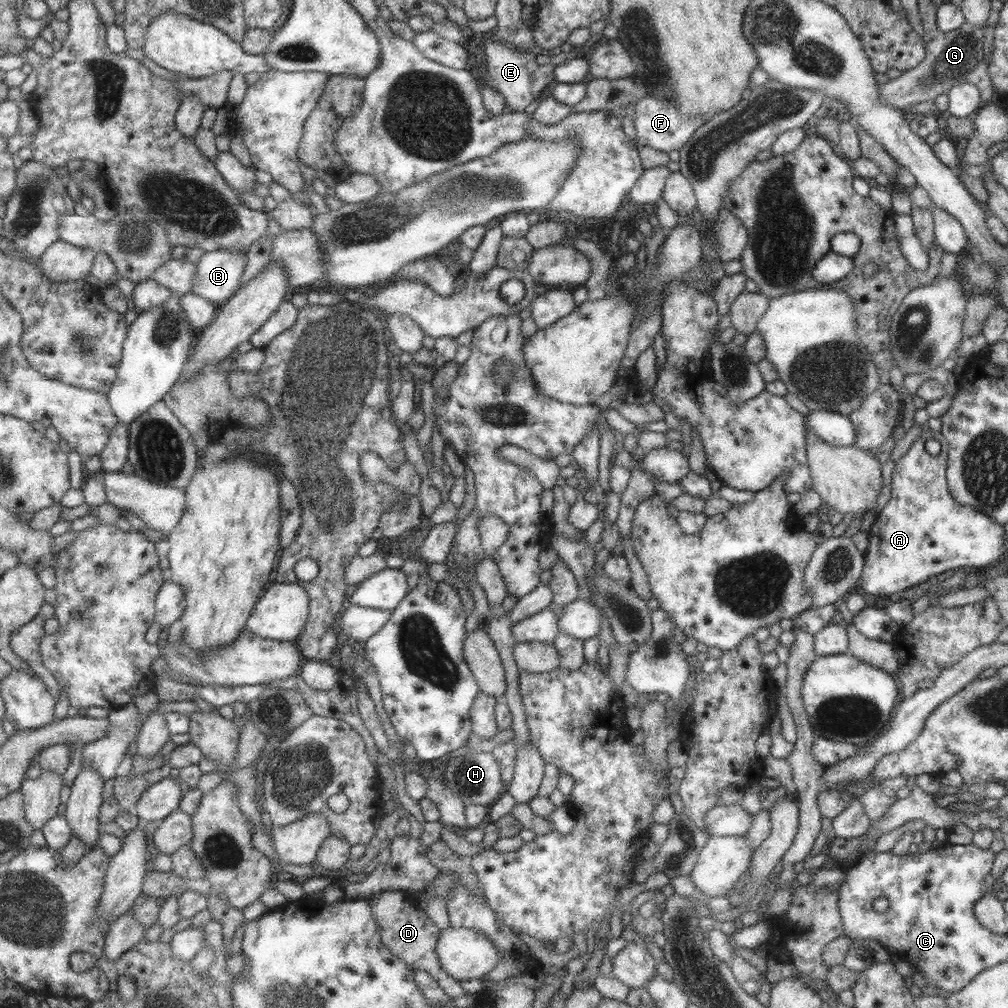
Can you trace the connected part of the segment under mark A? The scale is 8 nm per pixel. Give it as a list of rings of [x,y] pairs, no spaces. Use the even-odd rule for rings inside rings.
[[[924,428],[920,436],[905,452],[905,455],[895,462],[890,482],[890,499],[881,510],[867,521],[868,545],[864,555],[864,567],[857,585],[864,592],[886,597],[893,592],[901,592],[915,584],[925,582],[945,570],[974,566],[985,569],[995,565],[999,558],[1005,557],[1003,546],[1004,525],[993,520],[986,513],[977,511],[975,507],[962,505],[953,500],[946,483],[946,464],[948,444],[940,431]],[[933,439],[940,442],[937,455],[925,451],[923,444]]]

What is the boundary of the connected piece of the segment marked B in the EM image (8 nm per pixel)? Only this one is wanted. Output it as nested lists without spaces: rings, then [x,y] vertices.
[[[219,249],[206,252],[197,263],[194,292],[216,302],[226,303],[239,289],[247,268],[247,251]]]

